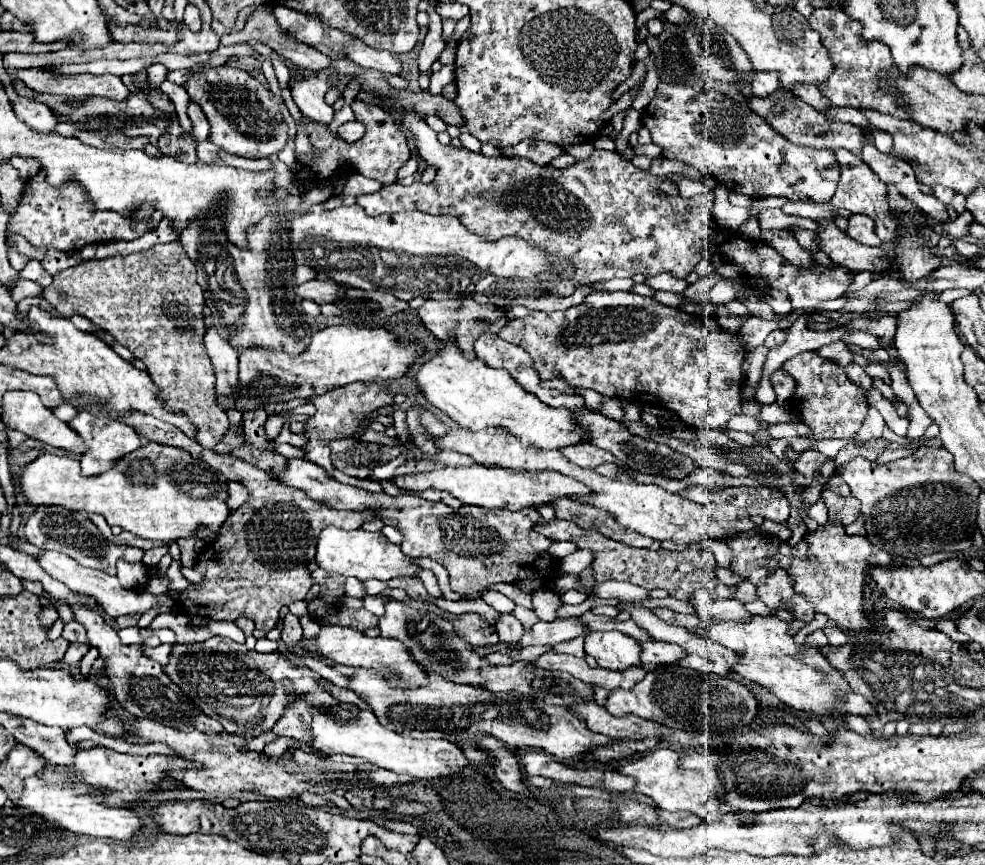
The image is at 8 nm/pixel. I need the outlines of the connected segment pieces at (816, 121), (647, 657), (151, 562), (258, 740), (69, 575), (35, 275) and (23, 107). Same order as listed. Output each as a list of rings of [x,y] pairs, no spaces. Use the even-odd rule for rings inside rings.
[[[784,90],[776,92],[776,96],[772,100],[760,100],[758,96],[752,96],[750,100],[750,108],[760,114],[768,124],[774,126],[776,132],[780,132],[782,136],[786,136],[790,142],[794,144],[802,144],[802,146],[810,146],[810,148],[818,148],[818,150],[838,150],[838,148],[846,148],[856,156],[862,156],[862,128],[854,126],[854,124],[846,124],[846,122],[838,122],[838,120],[830,120],[826,118],[820,110],[812,108],[810,104],[792,98],[792,96],[784,96]],[[776,104],[784,106],[784,114],[782,116],[774,116],[772,108]]]
[[[650,640],[642,644],[642,664],[646,668],[654,668],[660,664],[676,664],[686,656],[684,648],[676,646],[676,644],[668,644],[668,642],[658,642],[658,640]]]
[[[169,546],[155,547],[144,552],[142,561],[150,567],[155,567],[161,558],[169,552]]]
[[[267,732],[258,737],[251,738],[247,741],[244,750],[253,751],[253,752],[262,752],[266,744],[275,740],[277,736],[272,732]]]
[[[44,552],[40,558],[38,558],[40,566],[52,576],[56,578],[58,582],[66,584],[70,590],[78,592],[78,594],[86,594],[86,596],[92,596],[100,606],[102,610],[112,616],[112,618],[118,618],[118,616],[124,616],[124,614],[134,614],[134,612],[148,612],[152,608],[152,604],[156,602],[156,596],[154,594],[148,594],[148,592],[138,592],[138,590],[124,590],[118,582],[116,576],[110,576],[106,572],[100,572],[100,570],[92,570],[92,568],[84,568],[80,564],[76,564],[76,560],[60,554],[60,552]]]
[[[30,260],[26,264],[26,268],[20,272],[22,278],[32,278],[32,282],[36,282],[38,286],[46,288],[48,284],[52,284],[52,276],[46,274],[46,270],[42,268],[42,264],[38,264],[38,260]]]
[[[16,96],[14,98],[14,114],[26,122],[32,130],[38,130],[38,132],[52,132],[58,124],[56,116],[52,114],[52,110],[38,102],[38,100],[32,100],[32,98],[24,98],[24,96]]]

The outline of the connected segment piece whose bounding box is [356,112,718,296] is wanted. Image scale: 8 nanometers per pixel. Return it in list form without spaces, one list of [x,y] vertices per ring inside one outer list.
[[[404,114],[402,128],[416,136],[416,150],[420,158],[438,168],[436,178],[430,184],[403,186],[397,182],[380,188],[374,194],[362,194],[356,204],[364,208],[368,216],[378,216],[386,212],[400,210],[420,210],[426,214],[450,214],[460,218],[460,222],[488,242],[496,242],[504,236],[518,236],[532,246],[538,246],[552,258],[568,258],[574,264],[574,278],[560,278],[554,272],[546,272],[544,280],[556,284],[558,296],[574,294],[578,284],[594,284],[610,278],[626,278],[634,274],[656,276],[670,272],[676,278],[686,278],[696,264],[708,254],[712,240],[718,234],[714,222],[714,192],[708,190],[694,198],[658,198],[656,190],[666,178],[650,176],[638,170],[632,162],[620,158],[616,152],[594,150],[586,160],[576,160],[574,166],[558,170],[548,166],[536,166],[528,158],[486,158],[484,154],[474,154],[466,148],[442,146],[436,132],[418,116]]]

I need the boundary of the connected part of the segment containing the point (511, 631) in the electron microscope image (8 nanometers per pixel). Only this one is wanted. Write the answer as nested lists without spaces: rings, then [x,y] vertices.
[[[502,614],[494,626],[496,626],[496,632],[498,632],[498,636],[500,636],[502,642],[512,644],[514,650],[522,650],[516,642],[522,638],[524,628],[522,628],[522,624],[516,620],[514,614]]]

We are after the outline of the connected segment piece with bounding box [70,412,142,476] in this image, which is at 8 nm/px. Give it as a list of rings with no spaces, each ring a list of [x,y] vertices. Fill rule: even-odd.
[[[80,412],[70,422],[70,428],[76,430],[88,444],[88,452],[82,454],[82,474],[84,476],[98,476],[98,474],[108,472],[120,458],[124,458],[126,454],[130,454],[142,446],[140,436],[136,434],[136,430],[132,426],[128,426],[124,422],[108,420],[108,418],[98,418],[98,416],[92,416],[90,412]]]

